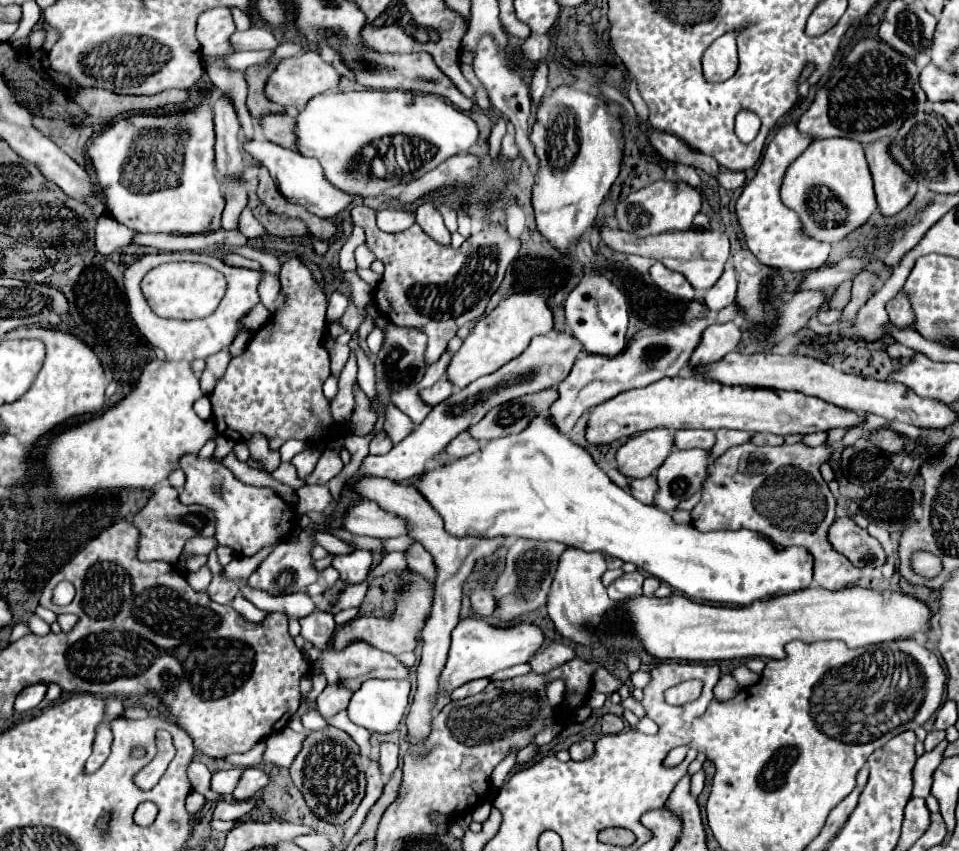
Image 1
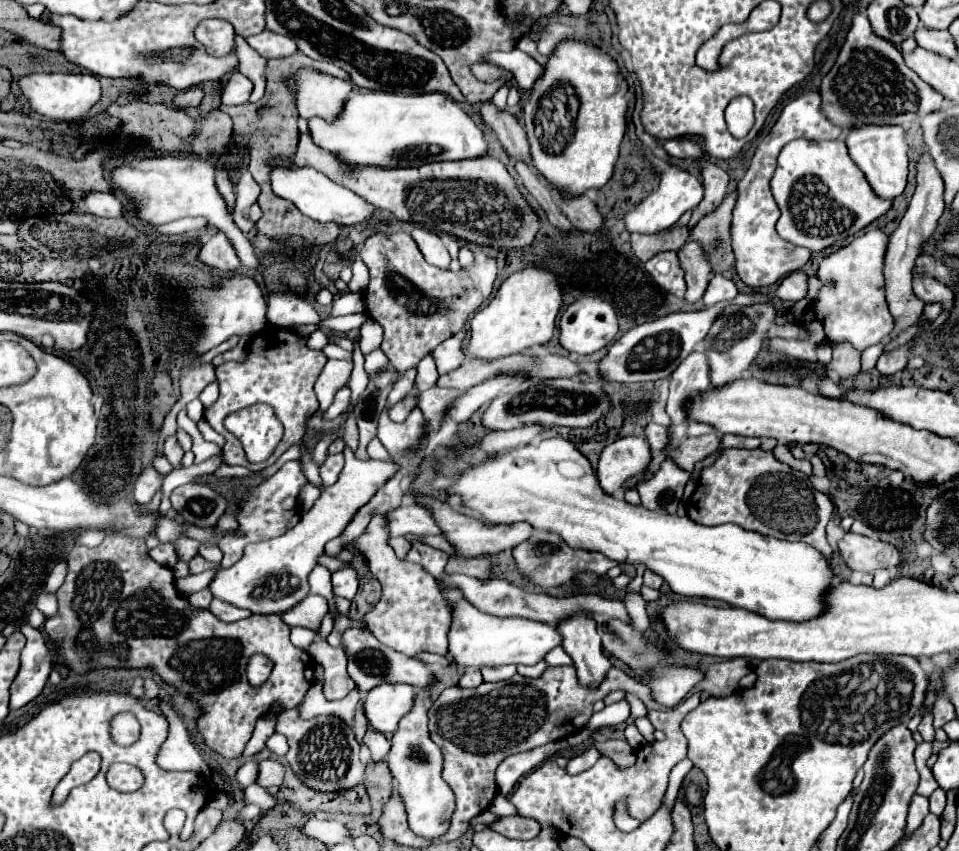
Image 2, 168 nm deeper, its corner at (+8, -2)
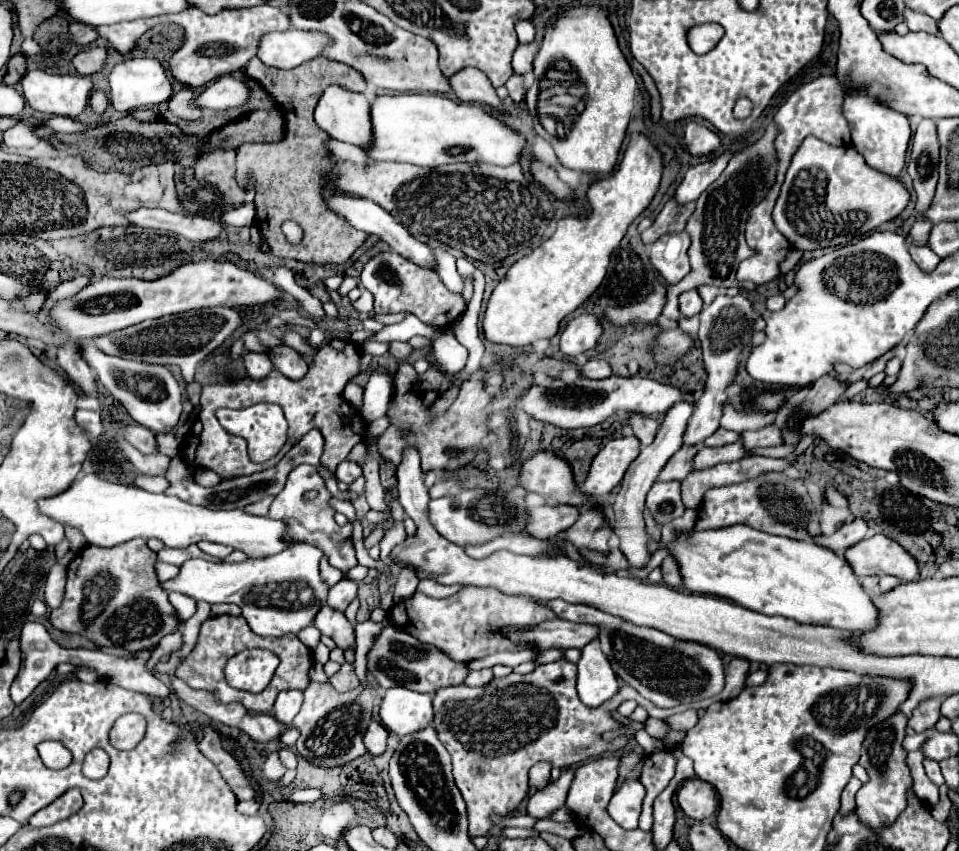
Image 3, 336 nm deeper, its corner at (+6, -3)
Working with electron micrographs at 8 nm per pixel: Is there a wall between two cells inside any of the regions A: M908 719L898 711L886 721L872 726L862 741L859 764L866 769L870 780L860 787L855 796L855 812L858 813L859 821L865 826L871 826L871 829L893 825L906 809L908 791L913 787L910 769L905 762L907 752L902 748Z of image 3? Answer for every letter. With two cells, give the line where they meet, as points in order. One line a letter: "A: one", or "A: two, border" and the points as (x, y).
A: one

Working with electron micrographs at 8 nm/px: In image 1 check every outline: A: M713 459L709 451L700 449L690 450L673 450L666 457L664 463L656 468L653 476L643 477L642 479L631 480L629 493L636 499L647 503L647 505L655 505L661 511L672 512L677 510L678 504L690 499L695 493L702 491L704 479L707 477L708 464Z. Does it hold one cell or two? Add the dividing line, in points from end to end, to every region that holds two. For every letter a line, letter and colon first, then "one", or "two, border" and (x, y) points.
A: two, border (653, 475), (656, 484), (656, 491), (653, 494), (654, 503)

